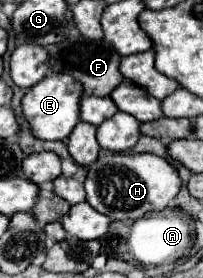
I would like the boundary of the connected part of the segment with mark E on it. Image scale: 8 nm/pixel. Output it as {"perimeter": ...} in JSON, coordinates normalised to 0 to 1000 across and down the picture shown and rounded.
{"perimeter":[[[241,266],[172,309],[153,309],[113,353],[113,410],[163,453],[163,482],[202,504],[330,504],[369,446],[389,439],[389,367],[409,353],[399,302],[340,266]]]}

